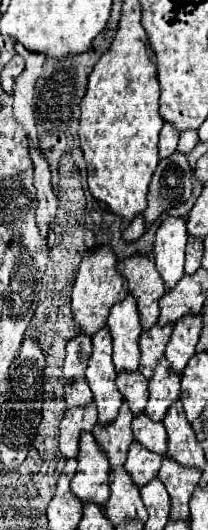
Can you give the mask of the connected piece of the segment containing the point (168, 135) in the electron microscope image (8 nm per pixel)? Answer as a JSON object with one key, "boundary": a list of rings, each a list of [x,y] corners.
{"boundary":[[[164,123],[162,131],[160,131],[160,143],[158,143],[158,155],[160,159],[170,157],[176,151],[178,145],[178,131],[174,131],[174,127],[170,127],[168,123]]]}

